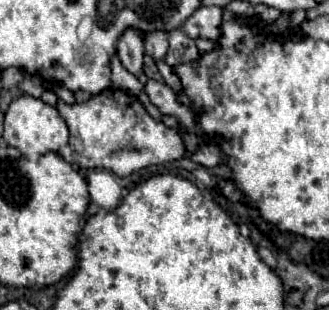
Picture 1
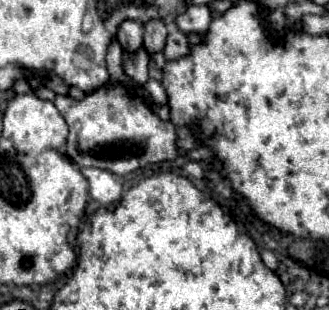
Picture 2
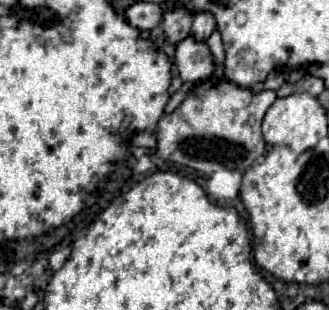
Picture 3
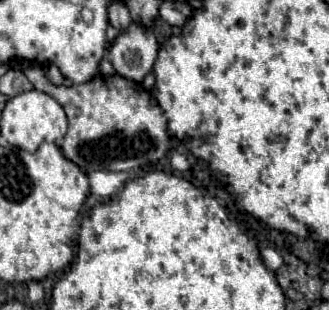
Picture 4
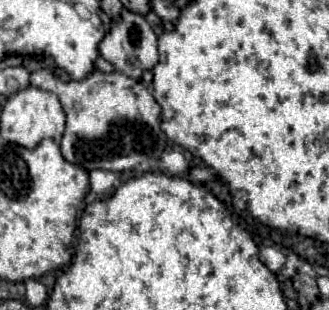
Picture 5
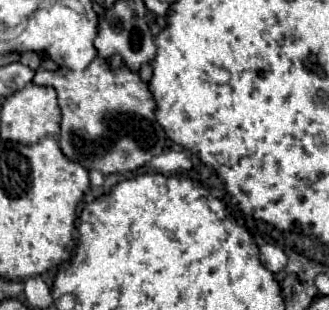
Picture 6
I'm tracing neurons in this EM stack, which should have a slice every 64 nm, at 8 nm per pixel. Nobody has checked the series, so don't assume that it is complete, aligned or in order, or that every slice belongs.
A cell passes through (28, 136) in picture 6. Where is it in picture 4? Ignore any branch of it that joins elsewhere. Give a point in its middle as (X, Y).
(30, 118)

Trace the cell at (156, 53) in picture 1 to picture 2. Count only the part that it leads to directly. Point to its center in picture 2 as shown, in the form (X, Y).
(155, 31)

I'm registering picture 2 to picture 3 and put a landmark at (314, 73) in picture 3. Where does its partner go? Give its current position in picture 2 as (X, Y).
(14, 73)

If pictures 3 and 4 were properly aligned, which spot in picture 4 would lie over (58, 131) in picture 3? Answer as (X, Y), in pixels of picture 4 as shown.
(270, 131)

